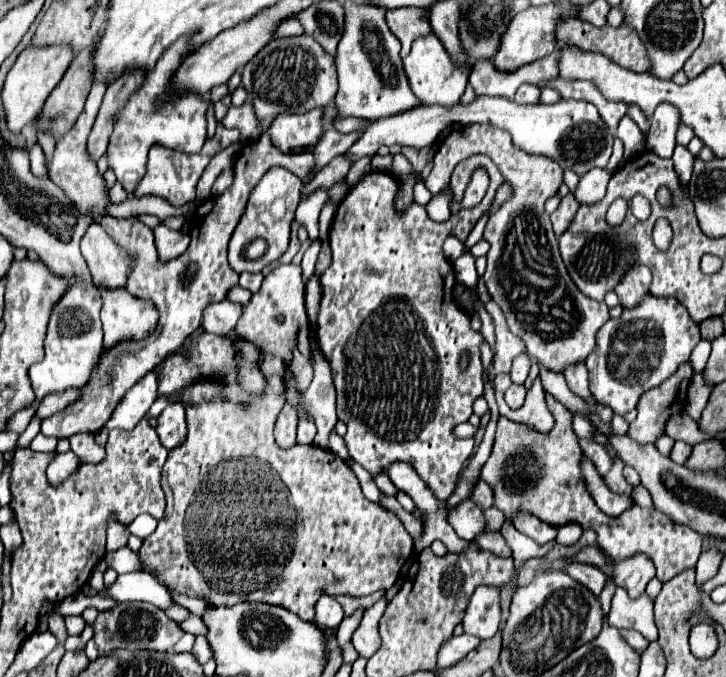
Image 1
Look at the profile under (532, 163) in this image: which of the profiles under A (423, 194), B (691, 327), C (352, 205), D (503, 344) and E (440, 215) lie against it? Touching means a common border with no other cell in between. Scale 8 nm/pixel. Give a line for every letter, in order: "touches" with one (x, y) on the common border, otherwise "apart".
A: touches (427, 187)
B: touches (596, 340)
C: touches (478, 154)
D: touches (507, 325)
E: touches (441, 190)

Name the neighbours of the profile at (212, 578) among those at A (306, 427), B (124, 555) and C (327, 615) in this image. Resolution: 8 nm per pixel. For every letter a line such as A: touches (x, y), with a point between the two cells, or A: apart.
A: touches (305, 443)
B: touches (138, 561)
C: touches (317, 600)

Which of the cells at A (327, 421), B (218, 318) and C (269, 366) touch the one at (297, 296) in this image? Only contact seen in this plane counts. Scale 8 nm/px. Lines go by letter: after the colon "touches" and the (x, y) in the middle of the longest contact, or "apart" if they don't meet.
A: touches (308, 385)
B: touches (240, 317)
C: touches (277, 357)

